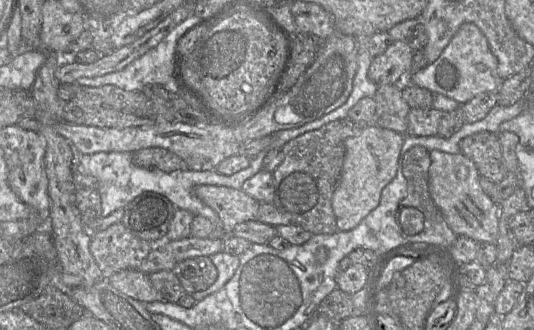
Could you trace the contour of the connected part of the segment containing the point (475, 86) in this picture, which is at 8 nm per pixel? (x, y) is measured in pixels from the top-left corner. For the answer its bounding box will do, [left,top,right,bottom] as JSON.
[410,22,503,105]

